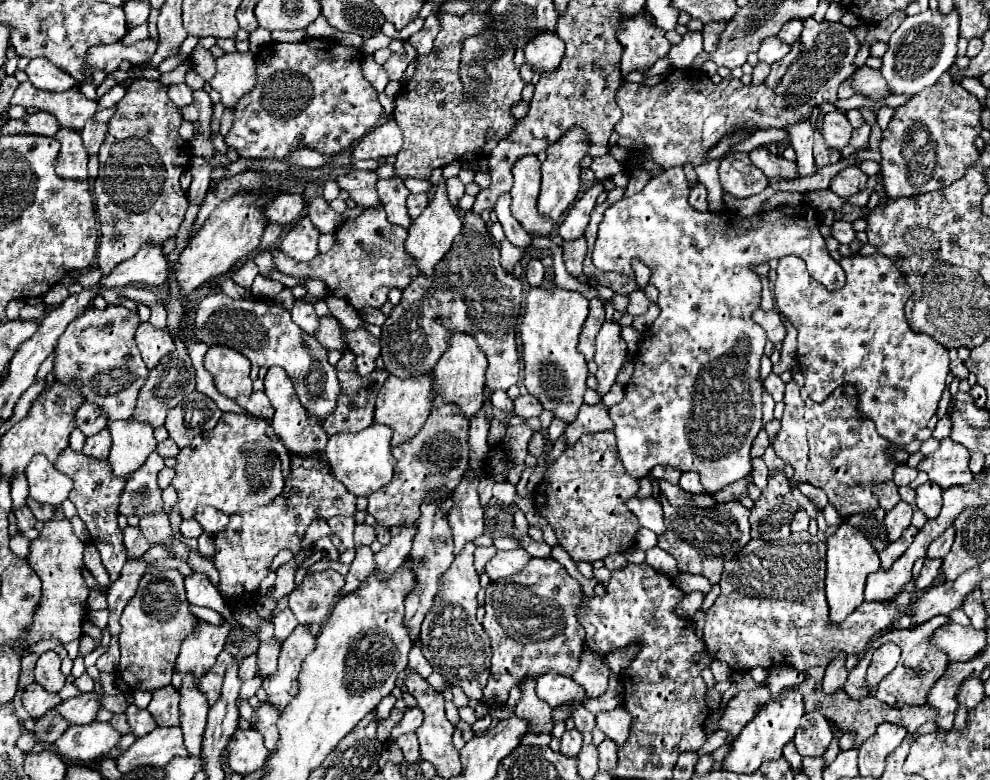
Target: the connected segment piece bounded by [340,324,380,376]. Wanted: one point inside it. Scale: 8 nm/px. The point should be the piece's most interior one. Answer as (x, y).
(366, 348)

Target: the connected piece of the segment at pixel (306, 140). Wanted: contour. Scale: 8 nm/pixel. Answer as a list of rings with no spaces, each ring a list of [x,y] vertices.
[[[306,38],[298,44],[270,42],[256,56],[256,86],[238,100],[234,106],[234,124],[226,134],[226,144],[236,148],[244,158],[270,158],[284,160],[298,146],[312,148],[324,156],[336,156],[348,150],[364,134],[368,134],[382,116],[376,90],[362,74],[364,54],[352,46],[344,46],[336,40]]]

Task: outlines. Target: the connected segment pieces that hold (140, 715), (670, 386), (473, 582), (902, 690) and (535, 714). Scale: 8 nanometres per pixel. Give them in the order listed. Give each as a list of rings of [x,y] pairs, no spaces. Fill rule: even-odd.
[[[128,706],[126,716],[128,716],[128,724],[130,724],[134,736],[138,736],[138,738],[146,736],[148,732],[152,732],[158,726],[154,716],[150,716],[150,710],[142,710],[138,706]]]
[[[674,166],[668,168],[666,172],[662,172],[660,176],[652,178],[642,192],[634,194],[632,198],[624,198],[616,204],[612,204],[606,212],[604,212],[604,220],[600,222],[598,228],[598,238],[594,244],[594,252],[592,252],[592,262],[598,270],[602,272],[618,272],[618,274],[632,274],[632,260],[638,258],[640,262],[644,262],[652,276],[650,276],[650,284],[654,284],[660,290],[658,296],[658,306],[660,306],[660,316],[654,320],[654,324],[646,330],[644,340],[640,344],[640,350],[636,354],[634,360],[634,374],[632,378],[626,382],[626,396],[620,404],[610,408],[610,418],[614,422],[614,434],[618,440],[618,452],[620,452],[620,460],[624,464],[624,468],[628,470],[628,474],[632,474],[634,478],[644,478],[650,474],[650,470],[658,464],[668,464],[672,468],[678,468],[682,472],[698,472],[700,474],[700,482],[706,488],[708,494],[718,492],[720,488],[730,486],[732,482],[740,480],[740,476],[748,476],[748,472],[752,472],[752,458],[750,458],[750,446],[754,436],[762,430],[762,380],[760,380],[760,358],[764,356],[764,344],[766,344],[766,332],[752,320],[752,314],[760,308],[760,292],[762,292],[762,284],[760,284],[760,274],[756,274],[752,270],[752,266],[758,264],[766,264],[772,258],[784,258],[788,254],[800,256],[807,264],[808,272],[812,277],[824,284],[828,290],[840,290],[846,284],[846,272],[840,268],[840,264],[830,256],[828,248],[826,248],[826,240],[820,234],[820,222],[814,214],[818,214],[810,204],[784,204],[778,206],[770,212],[758,212],[750,218],[738,216],[734,212],[698,212],[696,208],[690,206],[688,202],[688,194],[690,194],[690,186],[688,186],[688,178],[682,170],[682,166]]]
[[[468,542],[460,554],[456,554],[452,566],[440,578],[440,592],[422,622],[422,654],[444,680],[462,688],[468,698],[482,698],[482,688],[490,676],[490,636],[484,632],[482,624],[476,620],[478,608],[478,572],[474,568],[474,544]]]
[[[934,616],[932,620],[914,628],[888,630],[868,644],[868,646],[878,646],[878,642],[896,642],[898,646],[902,646],[902,656],[898,660],[898,666],[878,684],[878,690],[874,694],[878,700],[890,704],[892,708],[902,708],[906,704],[914,704],[914,706],[926,704],[930,688],[936,684],[936,680],[940,680],[944,668],[948,666],[948,658],[944,656],[944,652],[940,652],[930,644],[930,634],[934,632],[936,626],[942,626],[944,622],[948,622],[948,616]]]
[[[522,680],[520,688],[522,688],[522,698],[518,700],[514,714],[520,716],[522,720],[528,720],[528,728],[532,734],[550,734],[554,728],[554,718],[552,718],[552,708],[540,700],[534,692],[536,680]]]

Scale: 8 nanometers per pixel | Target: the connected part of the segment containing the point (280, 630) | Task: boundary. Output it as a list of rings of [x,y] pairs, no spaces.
[[[282,610],[278,616],[274,616],[274,630],[276,630],[276,638],[278,640],[286,640],[292,632],[294,632],[294,628],[298,626],[296,624],[296,616],[292,616],[292,610]]]

